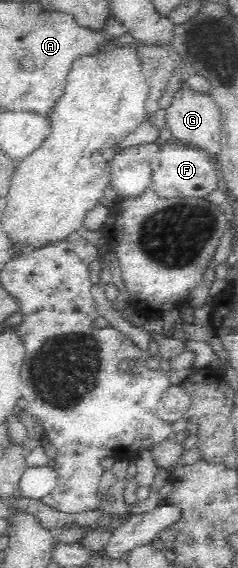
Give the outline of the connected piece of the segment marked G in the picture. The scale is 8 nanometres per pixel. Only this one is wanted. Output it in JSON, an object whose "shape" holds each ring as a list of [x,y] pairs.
{"shape":[[[183,82],[165,110],[166,127],[172,133],[171,138],[202,149],[209,154],[213,162],[218,163],[221,139],[220,109],[210,94],[194,91],[188,83]]]}

